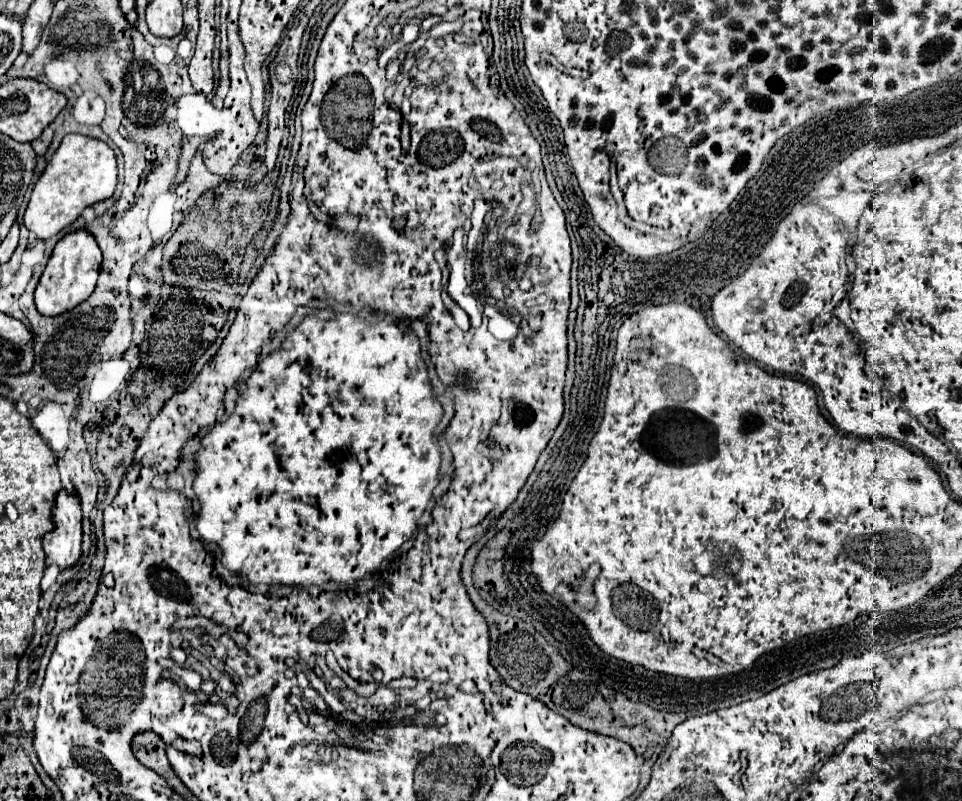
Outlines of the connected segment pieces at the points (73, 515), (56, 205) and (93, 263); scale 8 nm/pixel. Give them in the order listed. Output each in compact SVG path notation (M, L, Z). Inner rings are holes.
M62 488L56 498L56 510L54 510L56 528L48 532L42 540L46 552L46 566L58 564L60 572L64 572L80 560L82 556L80 518L82 516L76 494L66 494L66 490Z
M82 134L64 136L60 148L56 150L34 186L32 198L24 214L24 226L38 240L48 240L60 234L66 226L78 220L84 208L112 198L116 190L116 176L116 156L108 144Z
M78 230L64 236L56 244L52 258L48 260L48 266L36 286L36 298L34 298L36 310L44 316L60 316L64 312L70 312L84 300L88 300L96 288L100 264L102 264L102 252L90 232Z

